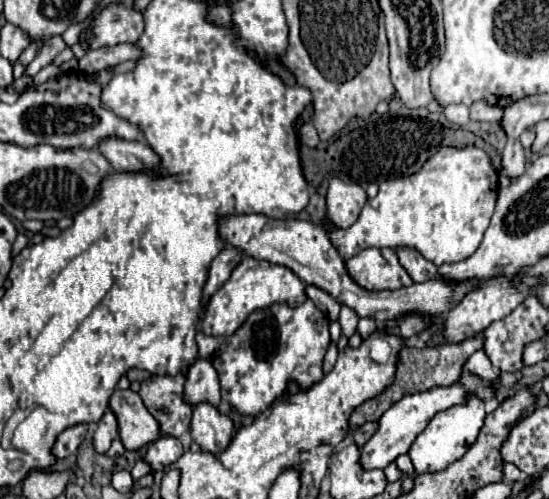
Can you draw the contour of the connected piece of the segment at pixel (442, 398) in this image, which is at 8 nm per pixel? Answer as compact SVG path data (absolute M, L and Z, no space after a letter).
M461 372L459 380L453 382L451 386L435 386L431 390L425 392L417 392L417 394L409 394L405 398L401 398L399 402L395 402L379 420L379 430L371 436L371 440L361 448L361 466L365 470L375 470L375 468L385 468L391 462L395 462L395 458L399 454L407 454L413 440L417 438L419 432L425 430L425 426L429 424L429 420L441 412L447 410L455 404L465 404L467 398L475 394L477 398L481 398L483 402L493 400L497 396L497 390L493 388L493 382L487 384L481 376L473 374L473 372Z

